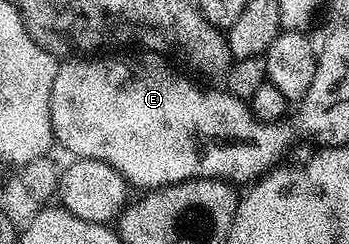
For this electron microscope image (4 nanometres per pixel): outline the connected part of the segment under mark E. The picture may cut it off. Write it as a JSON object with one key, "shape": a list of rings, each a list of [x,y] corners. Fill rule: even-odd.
{"shape":[[[117,63],[111,66],[79,64],[67,67],[62,65],[56,74],[56,82],[52,82],[52,98],[50,99],[50,121],[52,122],[54,139],[59,145],[63,144],[71,152],[71,157],[99,160],[108,166],[112,166],[133,187],[135,184],[136,187],[142,188],[138,190],[163,188],[165,184],[179,184],[185,180],[225,180],[234,186],[246,183],[246,185],[249,185],[251,182],[265,177],[281,161],[278,159],[282,156],[282,148],[280,145],[274,144],[273,131],[275,129],[255,118],[254,113],[248,107],[247,101],[236,98],[225,90],[205,92],[204,89],[197,88],[194,84],[197,83],[191,77],[177,76],[172,70],[148,70]]]}

